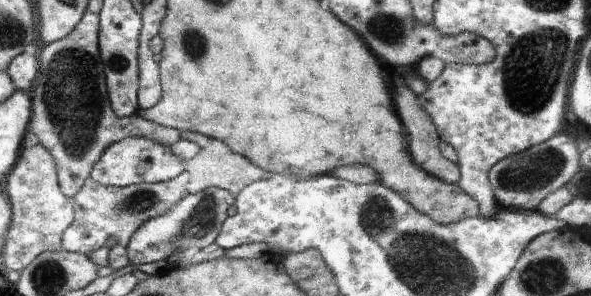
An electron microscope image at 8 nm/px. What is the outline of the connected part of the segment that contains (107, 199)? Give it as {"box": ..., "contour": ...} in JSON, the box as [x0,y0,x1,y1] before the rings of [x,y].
{"box":[63,171,189,271],"contour":[[[184,171],[181,175],[165,182],[143,182],[129,186],[107,187],[89,177],[83,187],[71,198],[74,220],[63,232],[63,249],[66,249],[67,252],[79,252],[88,256],[91,251],[101,249],[109,237],[115,237],[117,243],[109,251],[108,266],[114,271],[127,267],[130,264],[127,245],[131,237],[135,235],[135,231],[145,221],[163,215],[169,207],[179,203],[187,194],[189,178],[189,172]]]}

